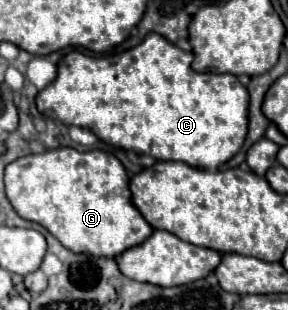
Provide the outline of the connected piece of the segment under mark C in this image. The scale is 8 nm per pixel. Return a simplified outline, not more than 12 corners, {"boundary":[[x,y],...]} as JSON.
{"boundary":[[160,34],[78,50],[36,108],[110,146],[216,170],[248,90]]}

